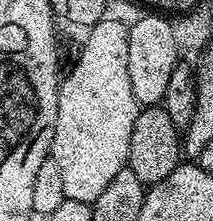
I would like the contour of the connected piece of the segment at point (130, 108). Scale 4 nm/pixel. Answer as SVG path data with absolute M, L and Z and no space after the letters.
M100 19L93 27L87 28L84 44L76 55L76 64L60 80L58 93L58 121L52 138L51 162L56 162L60 174L63 198L77 199L91 204L110 185L110 180L128 162L130 132L141 106L134 97L130 86L130 64L128 56L128 27L119 21Z

